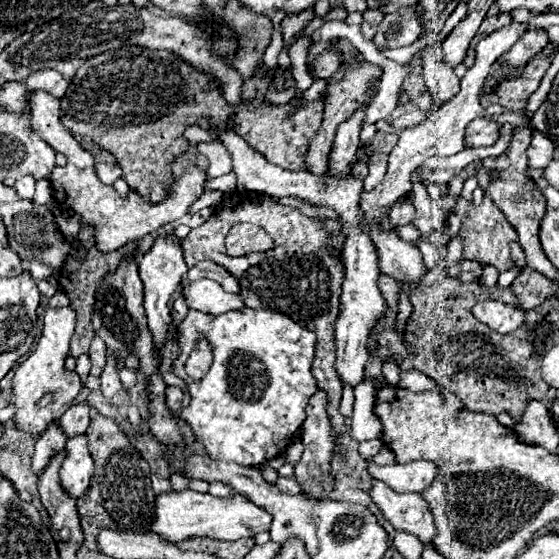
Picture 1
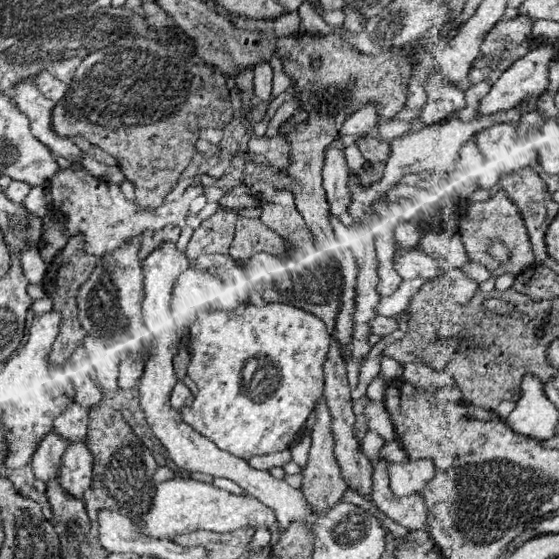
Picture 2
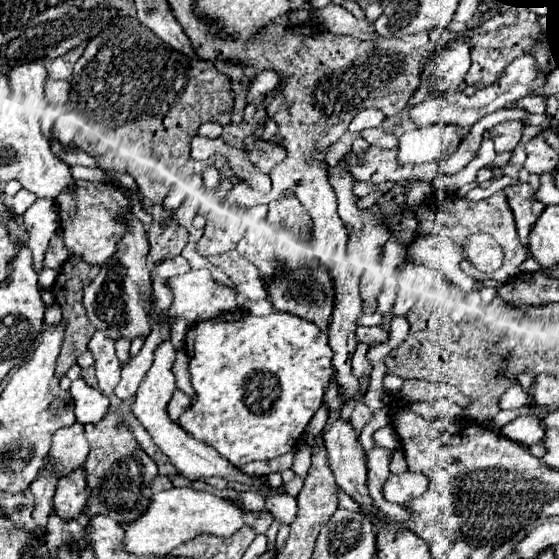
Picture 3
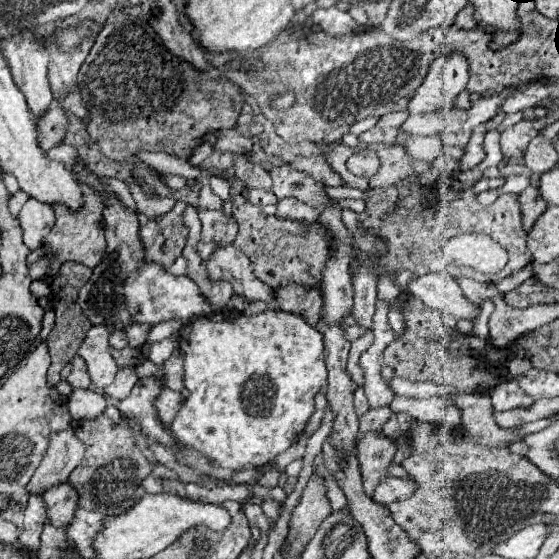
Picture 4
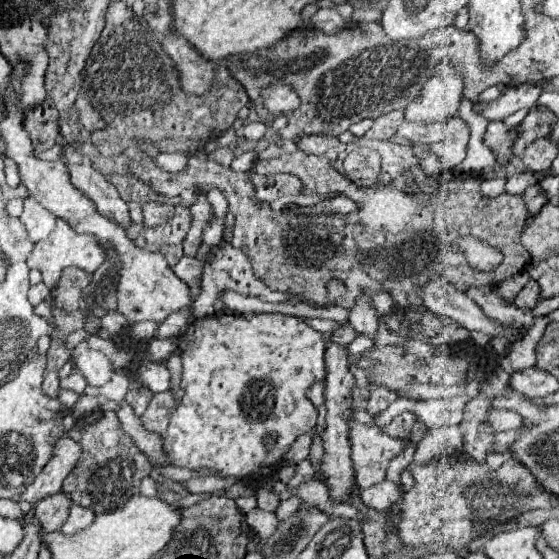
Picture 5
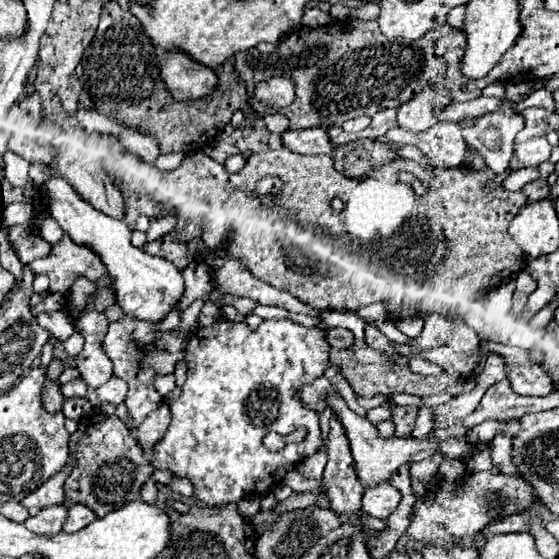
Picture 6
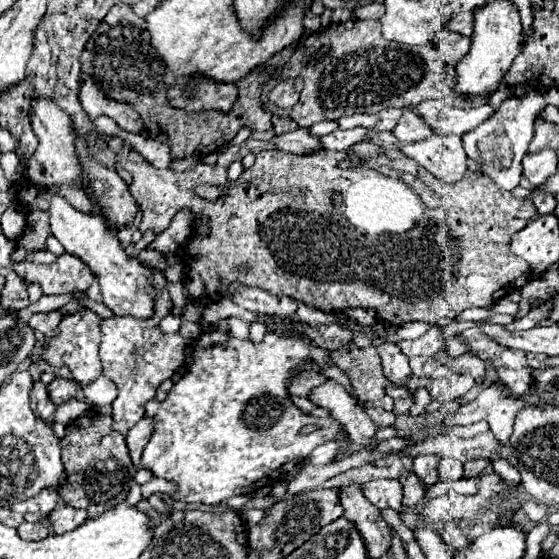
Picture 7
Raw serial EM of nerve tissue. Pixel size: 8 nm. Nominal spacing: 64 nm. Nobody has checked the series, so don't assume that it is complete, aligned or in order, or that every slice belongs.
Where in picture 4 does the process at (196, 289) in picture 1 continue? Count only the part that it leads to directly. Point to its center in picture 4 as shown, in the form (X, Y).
(153, 295)

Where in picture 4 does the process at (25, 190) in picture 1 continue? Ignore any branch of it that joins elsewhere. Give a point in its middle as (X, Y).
(19, 200)

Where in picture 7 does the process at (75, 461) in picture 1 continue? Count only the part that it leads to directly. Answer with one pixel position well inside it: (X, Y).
(29, 532)

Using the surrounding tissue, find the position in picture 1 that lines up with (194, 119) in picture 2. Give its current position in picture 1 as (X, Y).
(193, 123)

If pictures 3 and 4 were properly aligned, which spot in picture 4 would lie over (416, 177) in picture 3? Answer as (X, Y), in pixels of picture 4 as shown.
(420, 179)

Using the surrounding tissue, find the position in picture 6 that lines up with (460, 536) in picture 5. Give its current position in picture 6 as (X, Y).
(465, 538)

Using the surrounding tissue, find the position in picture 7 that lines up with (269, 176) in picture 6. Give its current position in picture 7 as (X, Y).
(270, 173)

